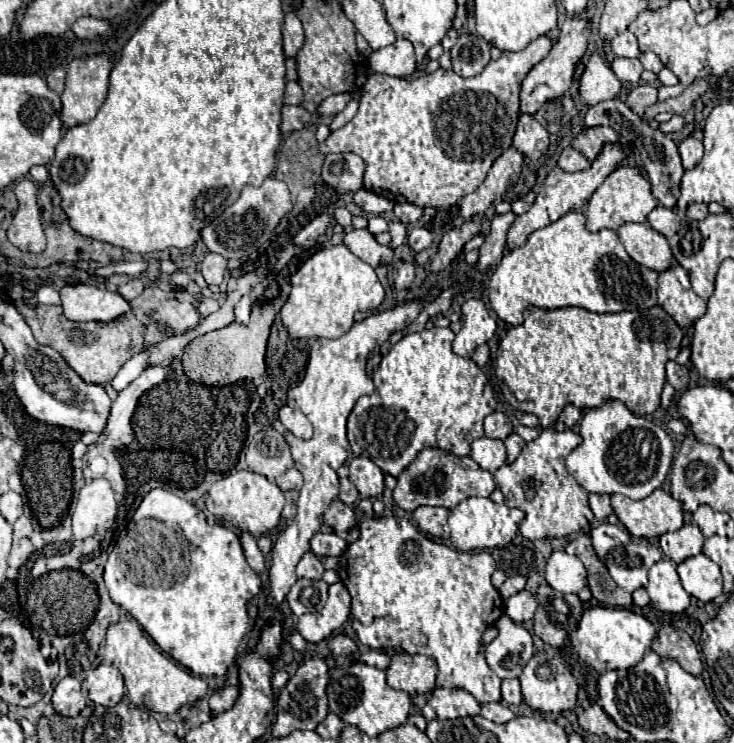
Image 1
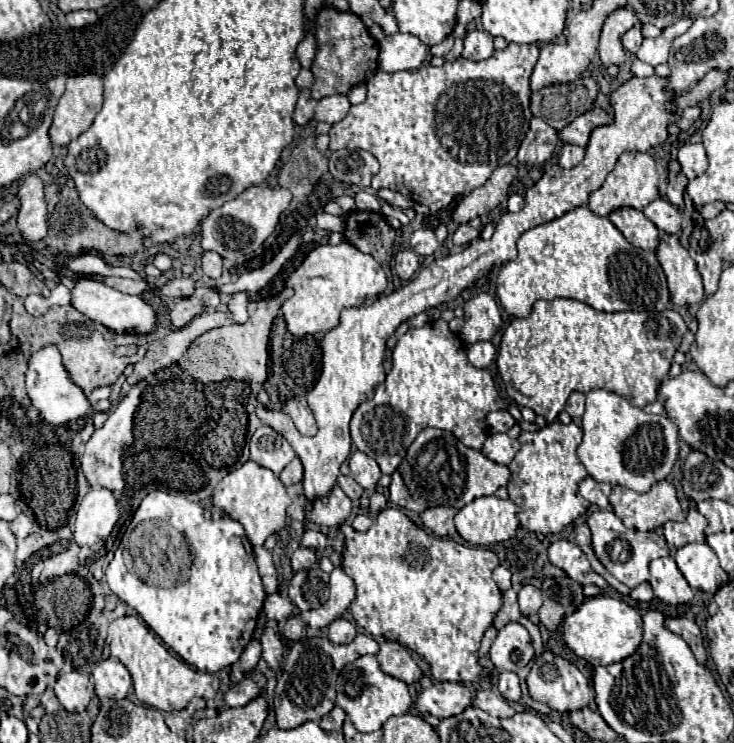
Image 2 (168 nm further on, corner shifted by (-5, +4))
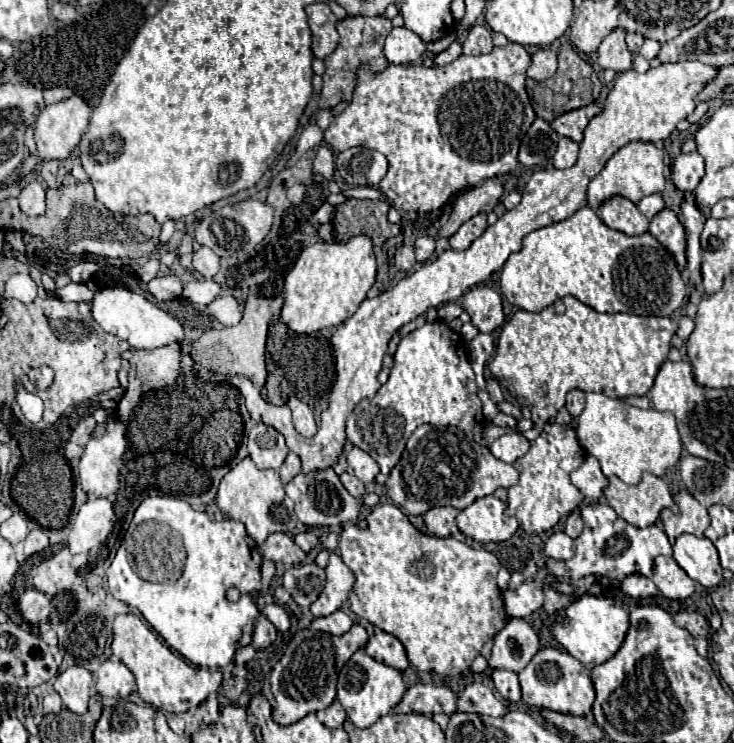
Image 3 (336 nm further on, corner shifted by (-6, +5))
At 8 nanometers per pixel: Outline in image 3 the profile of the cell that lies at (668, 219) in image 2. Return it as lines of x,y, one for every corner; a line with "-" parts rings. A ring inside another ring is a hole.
650,194
650,196
644,196
640,202
638,202
638,210
648,218
652,220
660,210
664,210
666,204
662,200
660,194

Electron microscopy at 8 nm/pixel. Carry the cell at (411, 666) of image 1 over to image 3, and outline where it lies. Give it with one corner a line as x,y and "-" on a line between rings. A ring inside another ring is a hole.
374,630
374,636
368,640
366,648
364,648
374,660
396,668
396,670
406,670
410,666
406,650
402,646
402,642
398,638
394,638
392,634
386,634
382,630

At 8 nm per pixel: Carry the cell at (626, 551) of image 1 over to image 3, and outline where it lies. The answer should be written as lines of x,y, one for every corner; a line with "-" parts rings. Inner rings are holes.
586,504
582,506
582,520
584,520
584,532
574,540
576,554
568,562
556,562
548,560
548,566
552,574
556,576
568,576
568,578
582,578
588,574
594,576
608,576
614,580
624,580
632,574
640,576
652,576
652,560
656,556
672,556
672,546
668,542
668,536
664,530
660,530
656,524
648,528
636,528
628,522
624,522
608,504

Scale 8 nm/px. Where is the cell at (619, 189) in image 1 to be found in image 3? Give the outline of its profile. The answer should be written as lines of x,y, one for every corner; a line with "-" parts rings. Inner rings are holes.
630,142
624,148
620,148
602,168
602,172
590,180
588,184
588,206
592,210
598,210
598,206
614,196
624,196
638,204
644,196
656,194
664,190
664,162
662,162
662,150
658,150
650,142

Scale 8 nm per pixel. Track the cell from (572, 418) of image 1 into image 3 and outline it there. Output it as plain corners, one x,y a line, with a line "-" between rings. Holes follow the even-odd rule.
572,390
566,396
566,408
572,416
580,416
584,410
584,392
582,390

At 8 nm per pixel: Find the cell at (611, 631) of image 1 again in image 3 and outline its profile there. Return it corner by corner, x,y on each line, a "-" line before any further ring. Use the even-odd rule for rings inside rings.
584,594
580,600
572,602
572,606
568,606
556,616
554,638
564,646
568,654
572,654
582,664
596,666
610,660
620,650
626,638
628,626
630,626
628,612
622,606
614,604
614,600
604,596

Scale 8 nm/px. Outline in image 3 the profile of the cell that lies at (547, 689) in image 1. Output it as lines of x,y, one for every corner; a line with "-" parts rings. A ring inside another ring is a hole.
544,648
532,658
532,662
518,674
522,686
522,700
528,706
556,710
564,714
584,716
592,710
594,704
594,686
590,680
590,672
570,654
560,652
556,648

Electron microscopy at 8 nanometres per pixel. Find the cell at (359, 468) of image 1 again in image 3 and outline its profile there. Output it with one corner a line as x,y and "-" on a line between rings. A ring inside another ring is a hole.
356,446
348,452
348,466
354,470
354,476
356,476
358,480
362,480
364,484
374,482
376,474
380,472
380,468
378,468
378,464
372,460
372,456
366,454
364,450
356,448

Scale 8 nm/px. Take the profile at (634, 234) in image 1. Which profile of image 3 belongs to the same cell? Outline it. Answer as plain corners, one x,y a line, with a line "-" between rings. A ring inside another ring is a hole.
614,196
610,200
606,200
596,214
602,218
602,222
618,232
624,232
628,236
640,236
644,232
648,232
648,218
644,218
644,214
640,214
638,206
634,202
630,202
628,198
622,196

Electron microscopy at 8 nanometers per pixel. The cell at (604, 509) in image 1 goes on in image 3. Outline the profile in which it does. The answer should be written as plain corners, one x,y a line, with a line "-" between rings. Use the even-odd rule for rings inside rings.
588,456
578,470
570,474
572,484
592,502
602,502
604,500
604,488
608,486
606,476
600,470
600,464
596,458

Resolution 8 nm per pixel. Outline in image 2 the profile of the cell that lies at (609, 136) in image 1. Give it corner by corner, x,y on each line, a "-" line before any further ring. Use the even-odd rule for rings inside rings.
595,107
595,109
589,109
587,113
575,117
567,127
563,127
559,131
559,139
563,143
573,143
573,145
579,145
579,147
587,147
589,143
589,135
595,127
599,125
607,125
611,123
613,119
607,115
607,111
603,111
601,107

